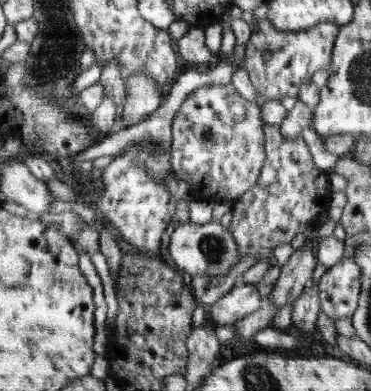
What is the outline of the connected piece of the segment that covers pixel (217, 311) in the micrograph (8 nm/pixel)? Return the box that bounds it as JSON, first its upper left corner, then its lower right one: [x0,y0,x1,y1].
[206,284,262,325]

